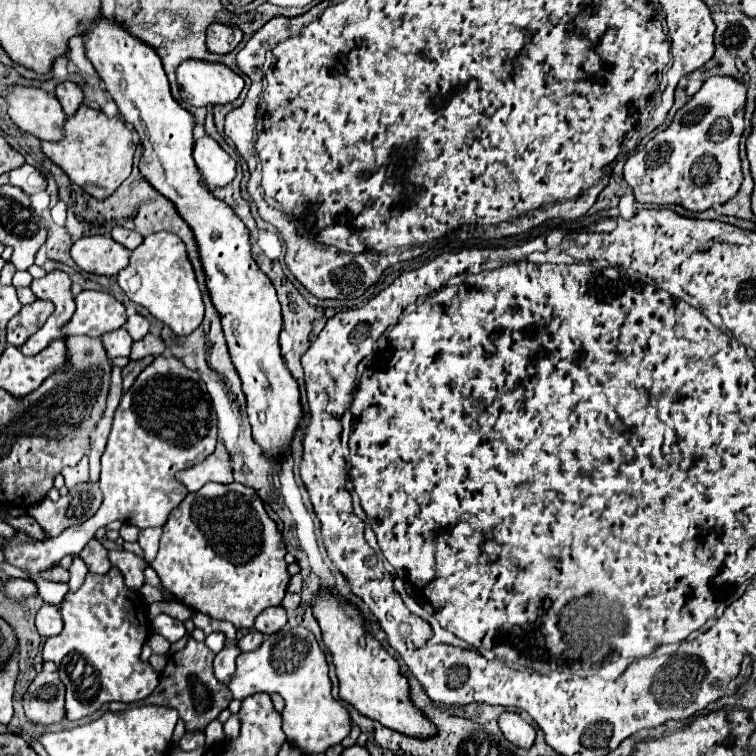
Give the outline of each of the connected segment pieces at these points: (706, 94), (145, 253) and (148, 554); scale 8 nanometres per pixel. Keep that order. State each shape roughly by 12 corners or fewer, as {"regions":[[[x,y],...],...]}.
{"regions":[[[705,80],[623,168],[641,204],[741,186],[747,88]],[[163,230],[131,252],[117,282],[177,336],[203,320],[181,238]],[[161,528],[139,532],[139,546],[151,562],[159,548]]]}

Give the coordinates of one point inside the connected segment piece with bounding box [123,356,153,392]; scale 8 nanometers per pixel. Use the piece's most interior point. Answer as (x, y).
(133, 369)

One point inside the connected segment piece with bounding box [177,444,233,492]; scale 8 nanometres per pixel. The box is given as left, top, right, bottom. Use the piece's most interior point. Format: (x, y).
(217, 468)

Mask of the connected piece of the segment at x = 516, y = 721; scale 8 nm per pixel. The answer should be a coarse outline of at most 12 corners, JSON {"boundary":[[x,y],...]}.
{"boundary":[[515,712],[499,716],[503,736],[519,748],[533,746],[535,730]]}

